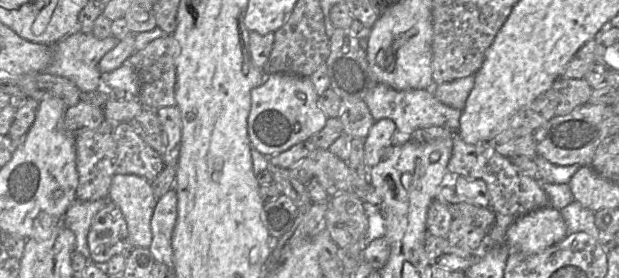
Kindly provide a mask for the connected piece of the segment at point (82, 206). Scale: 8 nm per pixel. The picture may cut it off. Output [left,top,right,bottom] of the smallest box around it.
[63,199,107,260]

